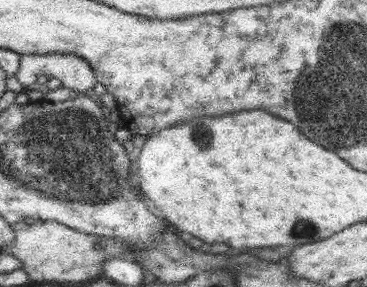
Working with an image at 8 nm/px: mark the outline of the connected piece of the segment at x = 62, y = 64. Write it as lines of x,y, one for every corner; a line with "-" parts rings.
24,54
21,55
16,80
24,87
36,82
44,74
49,78
58,78
64,88
84,94
97,83
93,68
74,54

